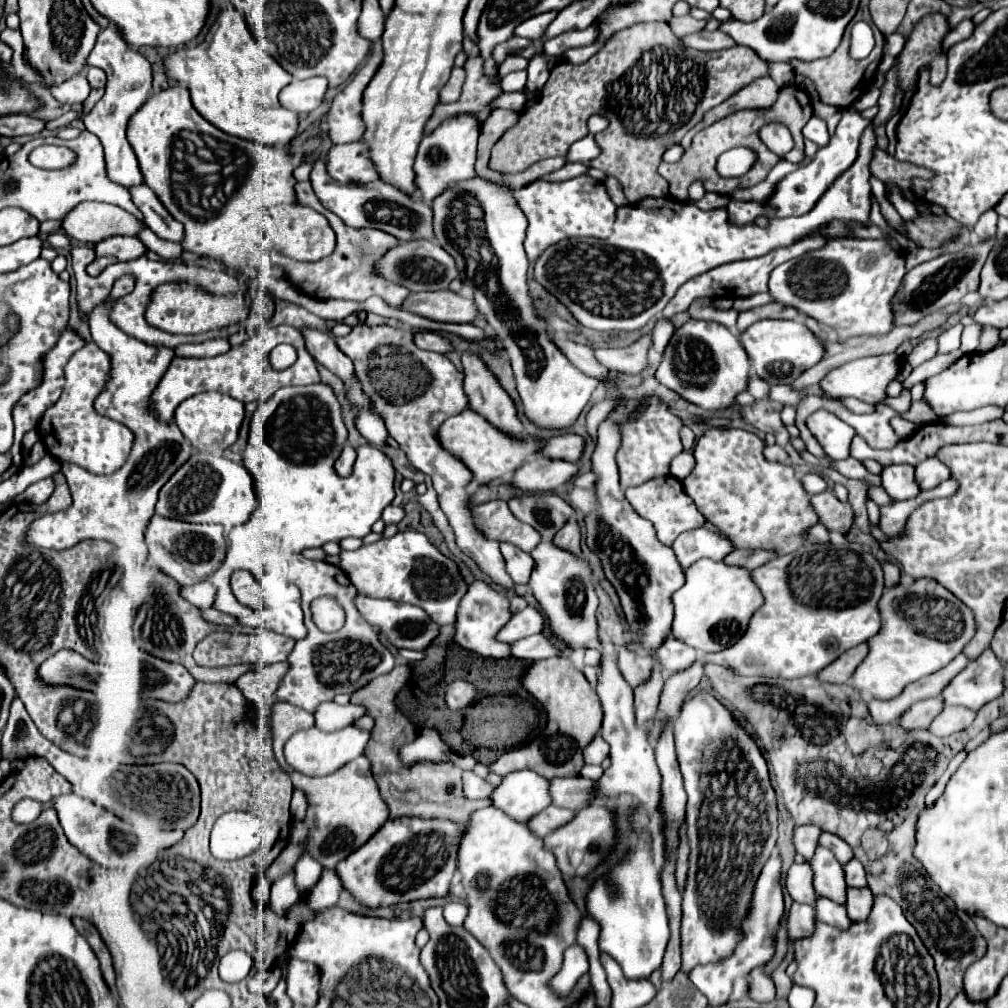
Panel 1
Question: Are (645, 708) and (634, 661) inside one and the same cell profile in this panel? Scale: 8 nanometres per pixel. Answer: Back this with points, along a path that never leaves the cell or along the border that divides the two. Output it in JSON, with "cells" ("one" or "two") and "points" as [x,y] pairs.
{"cells":"two","points":[[633,689],[636,688],[636,686],[643,684],[646,680],[648,680],[650,674],[652,673],[652,668],[656,664]]}

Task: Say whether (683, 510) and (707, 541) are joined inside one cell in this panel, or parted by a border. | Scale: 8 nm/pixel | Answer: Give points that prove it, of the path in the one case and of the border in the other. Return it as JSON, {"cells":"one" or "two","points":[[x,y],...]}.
{"cells":"two","points":[[672,547],[674,540],[676,540],[676,538],[680,534],[682,534],[682,532],[687,532],[688,530],[693,530],[694,528],[705,526]]}

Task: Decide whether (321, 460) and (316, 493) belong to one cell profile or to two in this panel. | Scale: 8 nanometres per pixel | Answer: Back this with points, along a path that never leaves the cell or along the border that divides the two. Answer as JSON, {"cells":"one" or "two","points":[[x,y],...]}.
{"cells":"one","points":[[313,472],[309,492]]}

